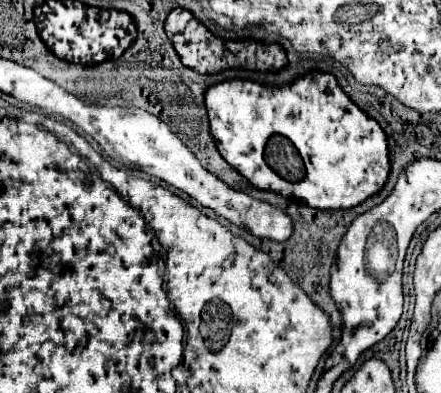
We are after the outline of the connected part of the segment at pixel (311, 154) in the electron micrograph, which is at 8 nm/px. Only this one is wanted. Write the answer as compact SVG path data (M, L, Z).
M309 73L305 77L299 77L295 79L293 85L287 85L287 87L273 87L271 91L263 85L257 85L253 81L247 81L247 79L231 79L231 81L223 81L223 83L217 83L213 87L207 89L207 95L205 95L205 107L207 107L207 113L209 113L209 123L211 123L211 135L213 135L213 141L219 149L219 153L227 159L227 163L231 167L235 167L241 175L245 175L245 179L249 183L253 183L257 189L261 191L273 191L273 193L279 193L287 199L297 199L297 201L303 201L305 205L313 207L313 209L351 209L351 207L357 207L359 203L363 203L365 199L377 195L383 185L387 183L389 179L389 173L391 173L391 161L389 161L389 147L387 147L387 137L383 133L383 129L379 127L379 123L375 119L371 119L369 115L365 115L343 91L341 87L337 85L335 77L329 75L329 73Z

